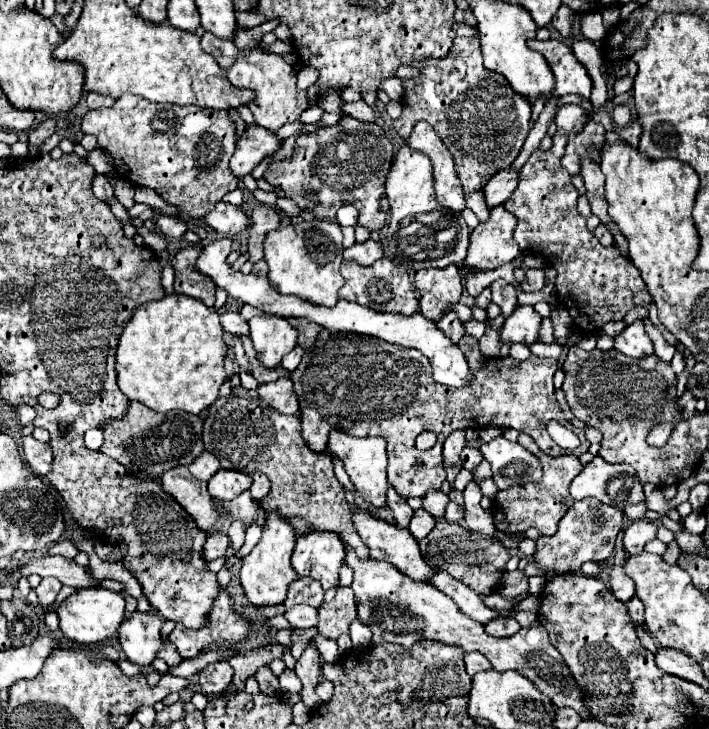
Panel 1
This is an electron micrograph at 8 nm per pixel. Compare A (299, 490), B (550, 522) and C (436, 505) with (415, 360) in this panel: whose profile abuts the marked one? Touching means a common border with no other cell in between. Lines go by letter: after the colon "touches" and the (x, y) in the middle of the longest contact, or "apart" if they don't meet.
A: touches (304, 439)
B: touches (542, 451)
C: touches (431, 490)

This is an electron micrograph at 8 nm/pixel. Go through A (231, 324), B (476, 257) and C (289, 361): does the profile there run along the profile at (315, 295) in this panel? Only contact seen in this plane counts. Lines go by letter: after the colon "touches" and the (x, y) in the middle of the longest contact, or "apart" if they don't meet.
A: apart
B: apart
C: apart

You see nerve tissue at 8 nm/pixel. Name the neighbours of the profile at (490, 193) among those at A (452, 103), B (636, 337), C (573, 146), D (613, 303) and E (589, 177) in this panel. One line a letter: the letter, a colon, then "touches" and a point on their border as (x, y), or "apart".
A: touches (486, 183)
B: apart
C: apart
D: touches (513, 190)
E: apart

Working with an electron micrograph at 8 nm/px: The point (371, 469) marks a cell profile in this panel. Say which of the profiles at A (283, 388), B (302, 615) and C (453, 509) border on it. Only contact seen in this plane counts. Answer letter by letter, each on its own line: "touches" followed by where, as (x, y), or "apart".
A: apart
B: apart
C: apart

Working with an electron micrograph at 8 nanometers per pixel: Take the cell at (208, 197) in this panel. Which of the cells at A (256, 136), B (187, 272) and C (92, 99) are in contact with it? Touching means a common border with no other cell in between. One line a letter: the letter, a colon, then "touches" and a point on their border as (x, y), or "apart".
A: touches (229, 160)
B: apart
C: touches (104, 106)

